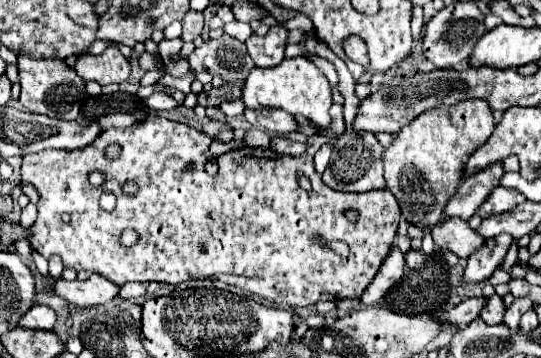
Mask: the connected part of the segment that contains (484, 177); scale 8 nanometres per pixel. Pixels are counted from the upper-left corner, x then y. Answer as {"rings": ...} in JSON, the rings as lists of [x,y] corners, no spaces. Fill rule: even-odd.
{"rings":[[[495,162],[495,166],[489,166],[487,170],[465,178],[455,196],[447,202],[445,216],[459,216],[463,220],[469,220],[477,212],[481,202],[487,200],[487,194],[491,194],[491,190],[499,186],[503,174],[503,162]]]}

